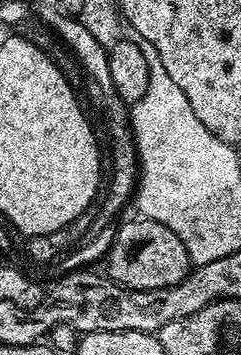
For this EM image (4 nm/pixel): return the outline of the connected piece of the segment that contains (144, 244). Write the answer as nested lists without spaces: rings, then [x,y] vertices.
[[[135,218],[115,228],[106,254],[107,278],[129,289],[162,289],[181,283],[190,273],[186,245],[182,245],[182,241],[173,231],[166,229],[166,225],[153,219]]]

